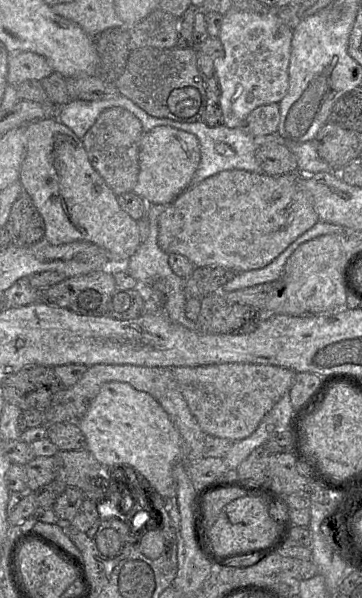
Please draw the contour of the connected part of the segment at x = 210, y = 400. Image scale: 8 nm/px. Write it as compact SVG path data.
M227 363L172 368L191 413L206 435L238 441L250 436L265 415L289 392L296 373L262 364Z

